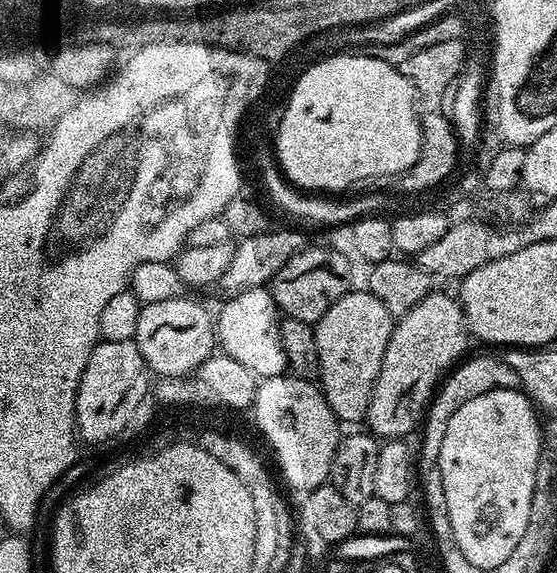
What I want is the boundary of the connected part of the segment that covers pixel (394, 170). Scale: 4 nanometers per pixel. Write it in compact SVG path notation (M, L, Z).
M343 51L333 57L325 57L309 65L304 73L290 86L289 96L283 106L282 116L278 118L279 134L273 137L273 149L277 154L279 168L290 184L303 191L327 191L323 189L347 189L358 181L371 181L374 177L386 179L404 173L419 158L421 151L421 131L419 130L419 114L415 99L415 89L407 76L400 73L396 66L385 63L381 59L364 57L355 51Z

